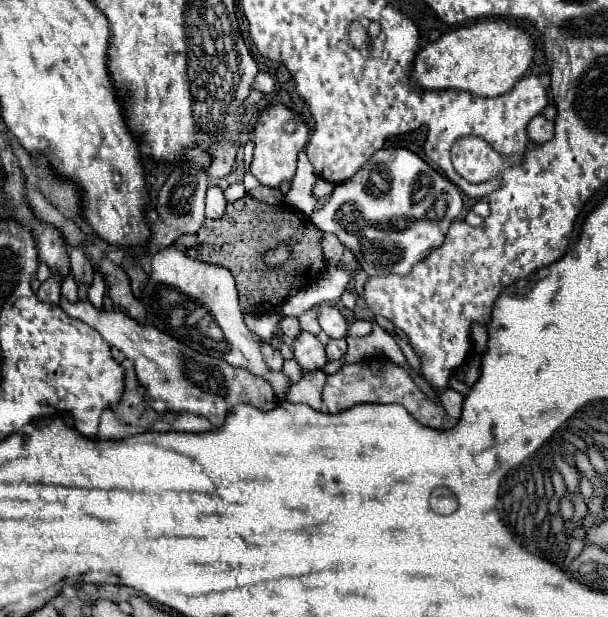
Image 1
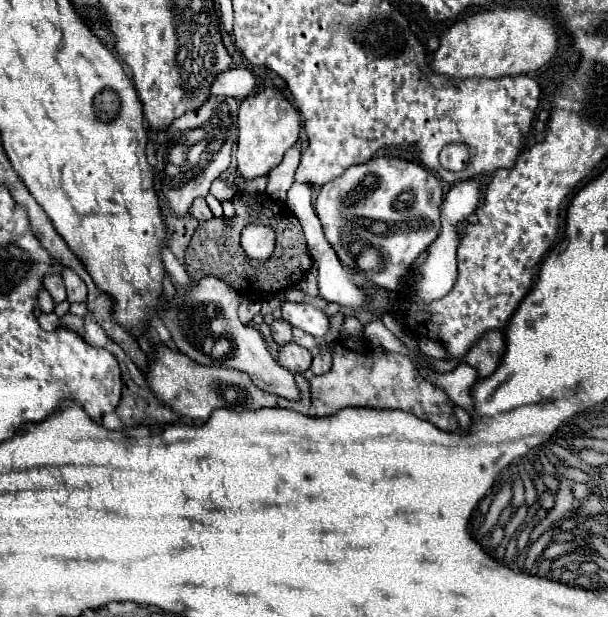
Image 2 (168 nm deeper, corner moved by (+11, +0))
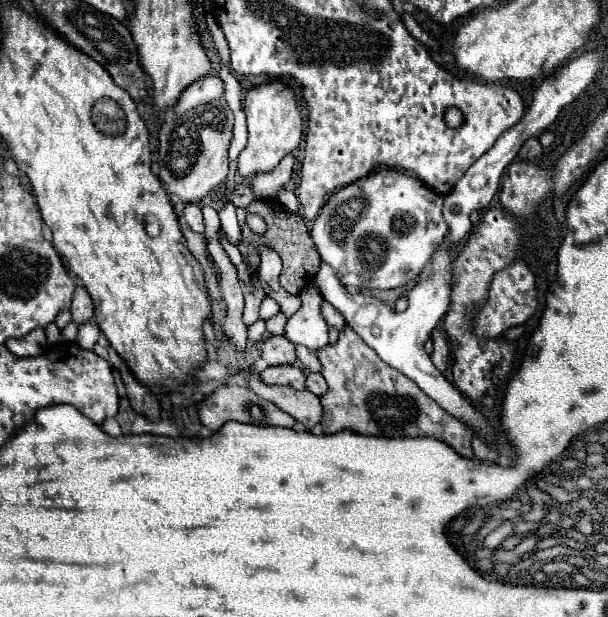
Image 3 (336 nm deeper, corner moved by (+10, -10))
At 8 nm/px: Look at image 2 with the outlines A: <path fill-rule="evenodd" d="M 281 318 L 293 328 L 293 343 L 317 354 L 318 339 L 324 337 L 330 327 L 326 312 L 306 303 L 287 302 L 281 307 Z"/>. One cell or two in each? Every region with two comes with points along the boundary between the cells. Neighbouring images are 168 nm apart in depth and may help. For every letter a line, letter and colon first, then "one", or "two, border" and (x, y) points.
A: two, border (292, 327), (300, 328), (317, 339)

